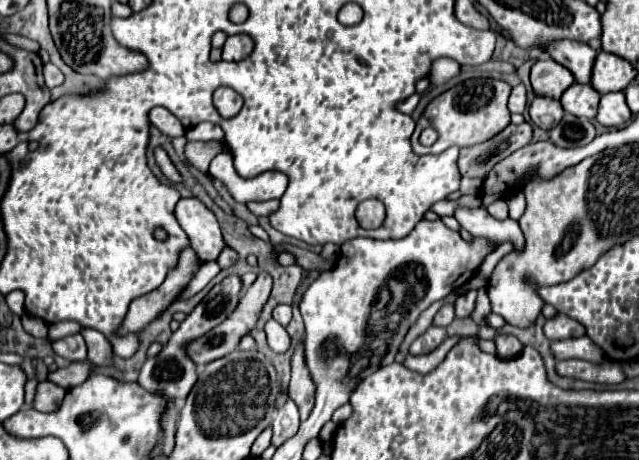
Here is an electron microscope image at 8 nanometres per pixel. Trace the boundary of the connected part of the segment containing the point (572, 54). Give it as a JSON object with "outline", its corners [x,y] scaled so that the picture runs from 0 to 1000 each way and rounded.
{"outline":[[[876,85],[851,93],[845,107],[851,107],[870,137],[892,150],[901,180],[923,180],[923,154],[933,128],[933,111],[923,98],[895,85]]]}

